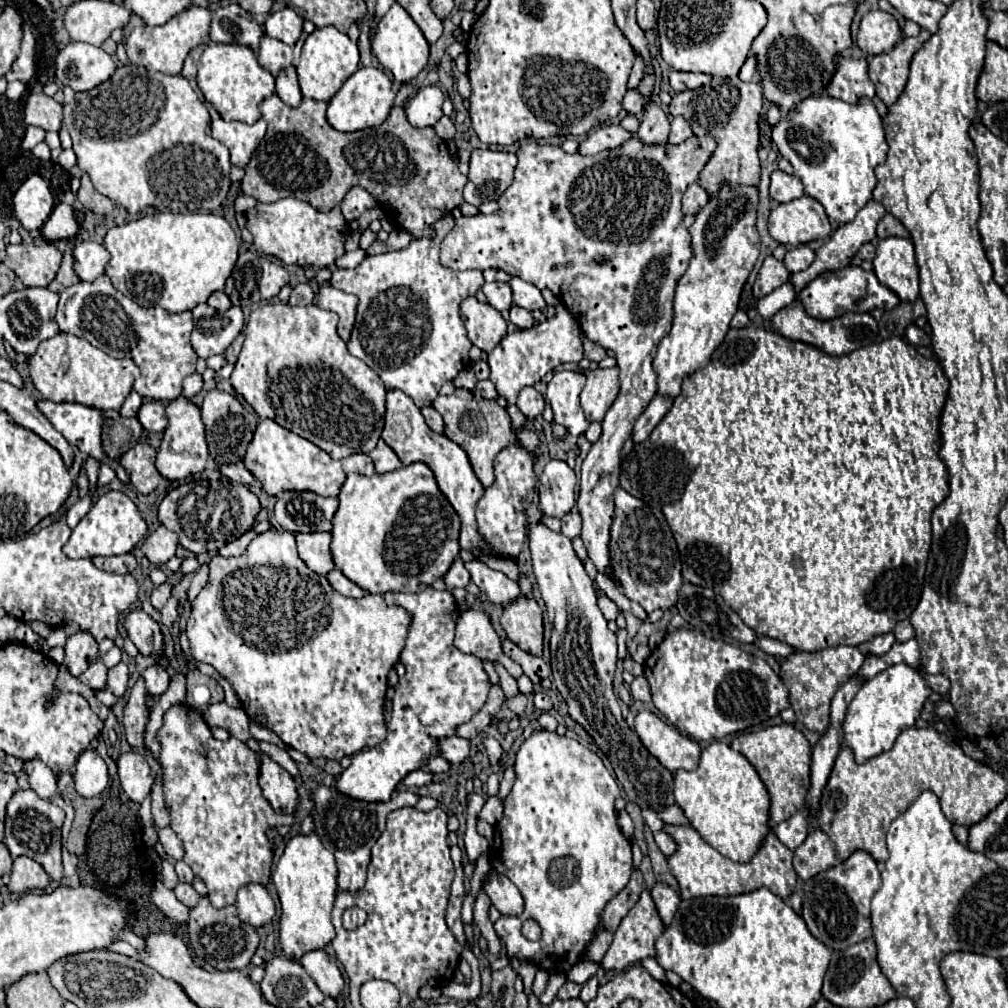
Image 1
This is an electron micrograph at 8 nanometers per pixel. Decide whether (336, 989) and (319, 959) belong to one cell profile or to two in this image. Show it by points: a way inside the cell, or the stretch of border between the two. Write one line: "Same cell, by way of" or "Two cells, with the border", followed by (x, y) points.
Same cell, by way of (323, 981)

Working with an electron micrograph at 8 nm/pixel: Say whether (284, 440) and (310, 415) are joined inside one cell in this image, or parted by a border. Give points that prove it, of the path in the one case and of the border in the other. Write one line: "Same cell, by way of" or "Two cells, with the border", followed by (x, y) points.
Two cells, with the border (260, 421), (272, 419), (272, 421), (276, 421), (278, 425), (285, 427), (288, 431), (292, 431), (292, 433), (311, 441), (328, 454)

